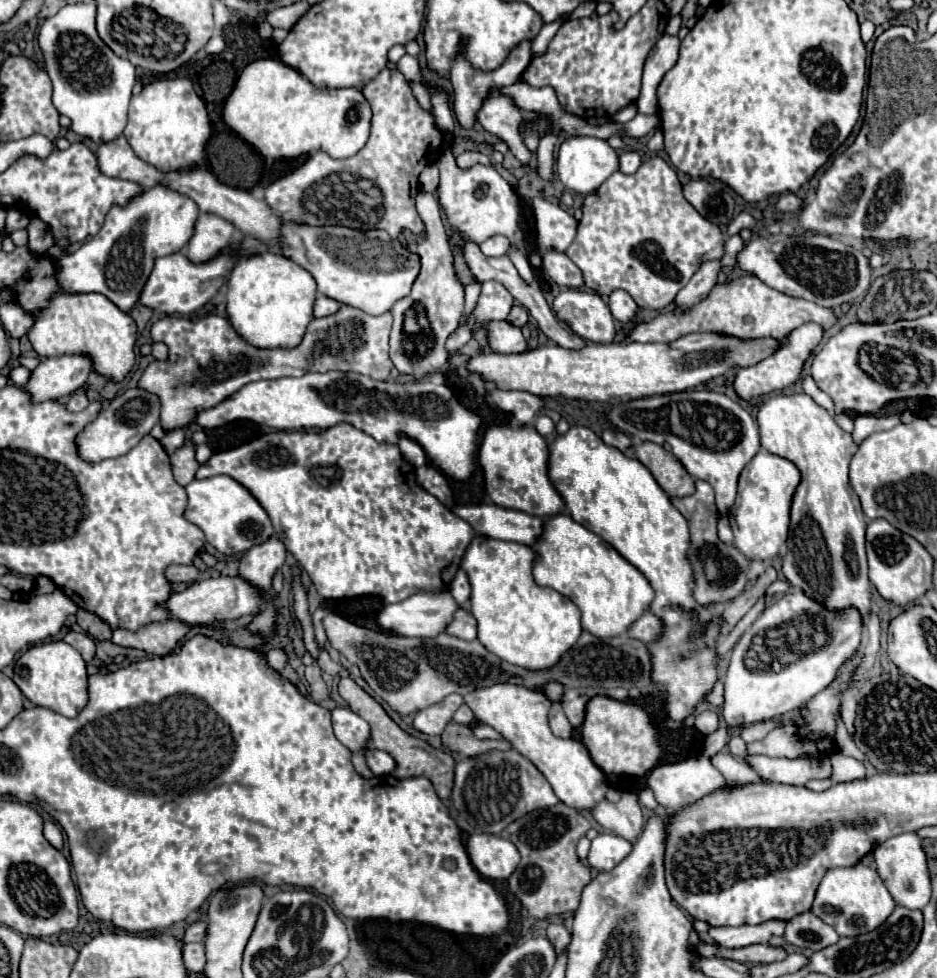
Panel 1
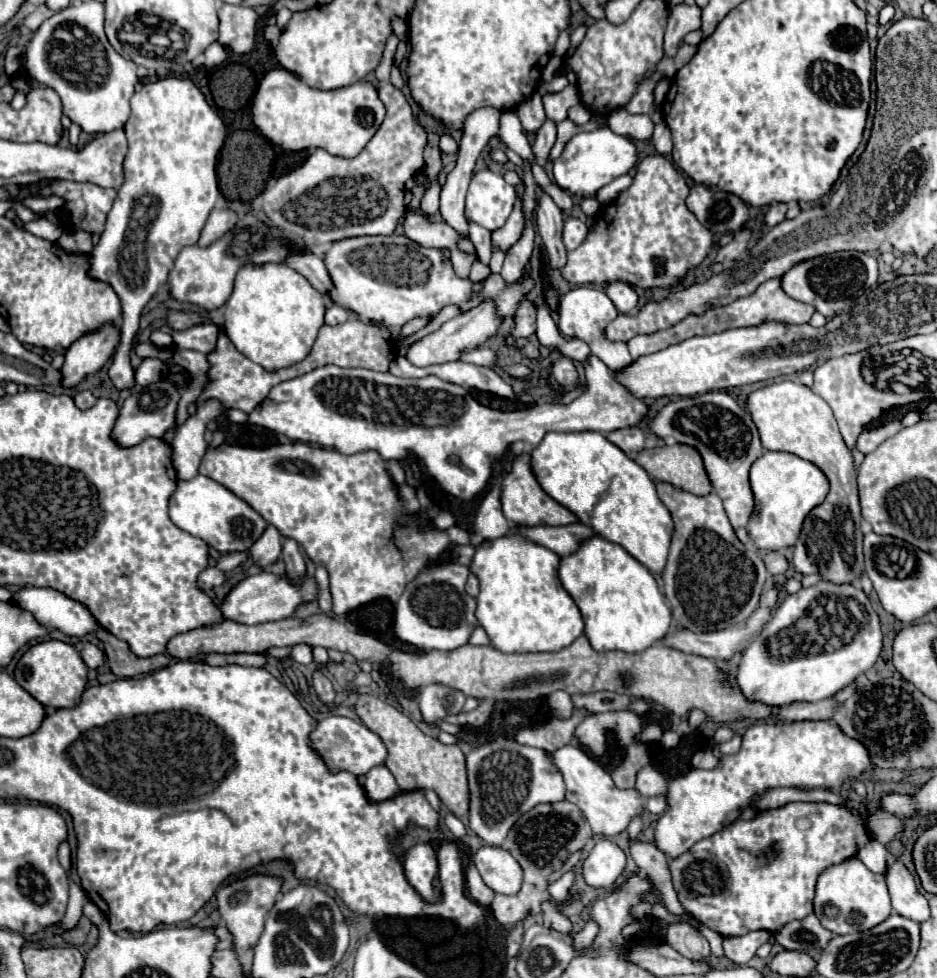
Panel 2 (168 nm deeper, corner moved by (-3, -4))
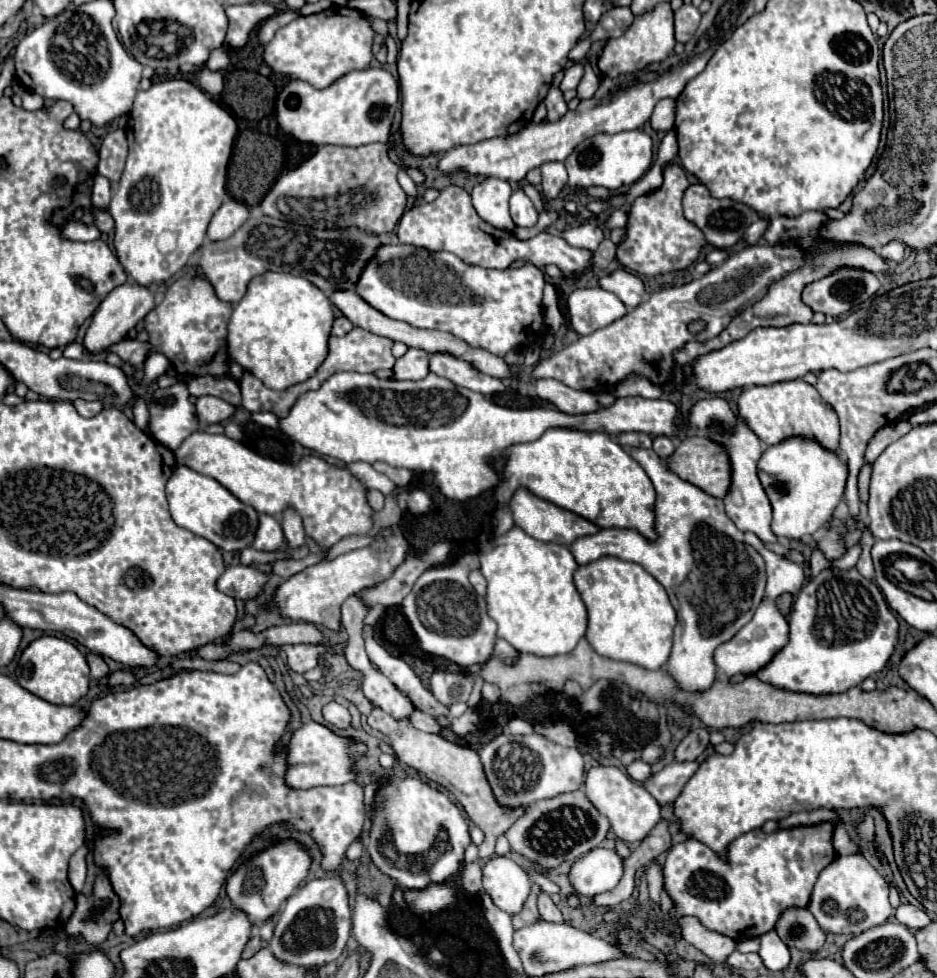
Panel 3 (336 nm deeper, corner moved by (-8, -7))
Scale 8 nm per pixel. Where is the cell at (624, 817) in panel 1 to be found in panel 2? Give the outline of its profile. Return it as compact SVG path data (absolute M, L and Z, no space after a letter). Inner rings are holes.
M630 839L630 855L636 861L636 865L640 867L640 871L656 883L656 887L660 889L660 897L664 899L664 905L676 915L684 913L684 909L672 889L672 883L670 883L670 871L668 871L666 857L652 843L644 843L638 839Z

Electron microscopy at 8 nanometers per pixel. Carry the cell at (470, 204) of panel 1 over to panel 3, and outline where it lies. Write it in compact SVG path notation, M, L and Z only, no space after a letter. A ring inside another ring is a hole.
M485 178L473 188L471 196L473 196L473 206L477 214L485 222L509 232L515 228L509 216L509 196L511 196L509 182L499 178Z

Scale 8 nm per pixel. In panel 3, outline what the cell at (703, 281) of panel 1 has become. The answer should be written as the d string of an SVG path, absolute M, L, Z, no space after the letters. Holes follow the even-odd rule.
M759 218L753 226L749 226L749 228L745 230L745 236L743 236L745 244L757 244L757 242L761 240L761 236L765 234L767 226L769 226L769 222L767 222L765 218Z

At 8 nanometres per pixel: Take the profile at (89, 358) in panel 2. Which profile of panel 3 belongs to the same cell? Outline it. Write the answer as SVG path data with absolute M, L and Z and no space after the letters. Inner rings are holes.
M125 282L117 288L113 288L107 298L101 302L101 306L97 308L97 312L93 314L91 318L91 324L87 328L87 334L85 334L85 342L83 346L89 350L89 352L101 352L105 350L107 346L115 344L115 342L121 342L123 336L135 328L135 324L139 320L145 318L145 314L149 310L155 308L155 294L151 292L151 288L147 286L141 286L141 284L135 284L135 282Z

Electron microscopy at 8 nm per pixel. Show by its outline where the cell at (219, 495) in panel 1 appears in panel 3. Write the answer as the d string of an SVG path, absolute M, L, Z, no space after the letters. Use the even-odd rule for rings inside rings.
M179 466L173 470L171 478L167 480L167 500L169 500L169 512L181 528L191 530L197 536L207 538L221 550L241 552L243 548L251 546L255 532L257 532L257 520L259 514L243 504L239 498L235 498L225 486L221 486L217 480L197 474L191 468Z

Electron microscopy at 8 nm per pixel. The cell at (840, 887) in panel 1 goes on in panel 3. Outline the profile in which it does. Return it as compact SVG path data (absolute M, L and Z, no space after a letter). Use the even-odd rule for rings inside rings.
M863 854L837 856L829 866L825 866L813 886L807 910L825 932L833 934L861 934L863 930L887 922L893 914L889 904L889 886Z

